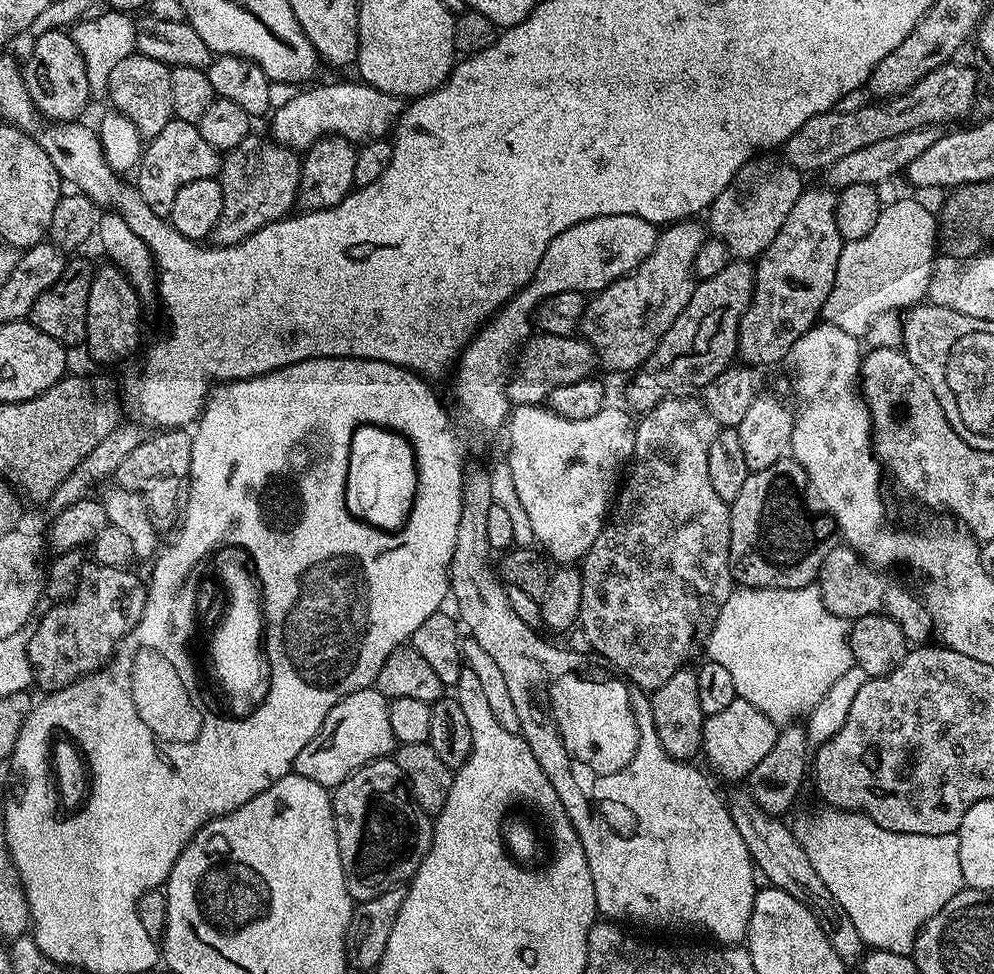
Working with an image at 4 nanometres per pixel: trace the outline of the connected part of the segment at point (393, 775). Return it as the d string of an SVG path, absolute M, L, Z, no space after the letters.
M392 758L371 760L346 777L332 792L332 813L346 890L356 902L378 898L378 894L411 880L432 845L433 821L413 802L408 780Z

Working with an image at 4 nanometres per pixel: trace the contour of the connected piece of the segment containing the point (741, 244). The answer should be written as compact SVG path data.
M764 154L747 160L707 209L711 235L719 238L735 259L752 262L768 249L806 187L805 177L798 169L784 158L775 160L772 156L775 155Z

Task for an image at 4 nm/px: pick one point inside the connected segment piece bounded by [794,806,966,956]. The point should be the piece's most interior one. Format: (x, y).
(888, 883)

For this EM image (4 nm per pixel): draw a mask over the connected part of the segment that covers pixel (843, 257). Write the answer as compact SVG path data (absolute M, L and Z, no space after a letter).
M916 200L885 203L874 230L866 238L845 243L838 258L834 286L820 311L823 323L838 326L846 334L867 337L870 326L882 314L915 306L927 297L936 252L938 216Z

